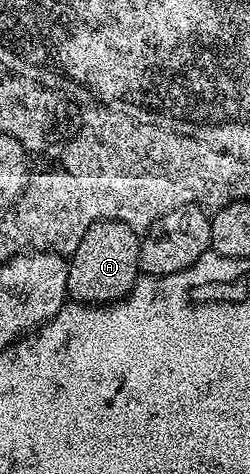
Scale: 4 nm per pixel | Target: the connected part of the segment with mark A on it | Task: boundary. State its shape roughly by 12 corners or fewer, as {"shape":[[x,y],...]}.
{"shape":[[96,222],[68,259],[67,295],[82,304],[127,297],[141,238]]}

